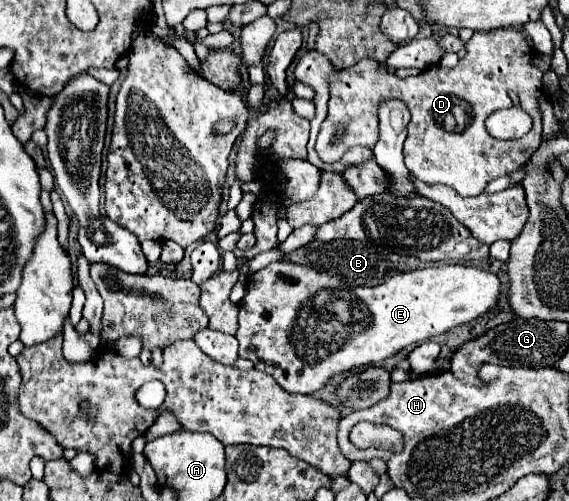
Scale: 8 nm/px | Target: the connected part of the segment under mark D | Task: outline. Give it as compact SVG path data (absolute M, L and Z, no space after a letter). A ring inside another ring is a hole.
M499 28L493 32L475 32L473 38L467 42L467 56L461 58L459 64L451 70L441 64L435 64L417 76L399 78L399 76L387 72L385 62L379 62L375 58L363 58L355 66L343 68L337 76L331 78L329 112L327 112L327 118L321 124L321 130L317 136L317 154L323 162L333 164L353 146L373 148L377 144L377 124L379 124L377 110L379 110L381 100L399 98L399 100L407 102L407 108L411 112L411 122L407 126L407 140L403 146L405 164L411 170L411 174L429 186L447 184L459 196L465 196L465 198L479 196L483 192L483 188L487 186L487 182L521 168L525 164L525 158L529 158L529 154L533 154L533 150L541 142L541 114L539 114L539 106L537 106L537 92L541 88L543 72L531 66L531 58L533 58L533 52L527 46L525 34L515 28ZM509 92L519 94L519 108L523 108L533 118L533 128L517 140L487 138L487 130L485 130L487 116L495 110L513 106ZM337 124L347 126L345 140L339 146L331 146L331 134L335 132Z

